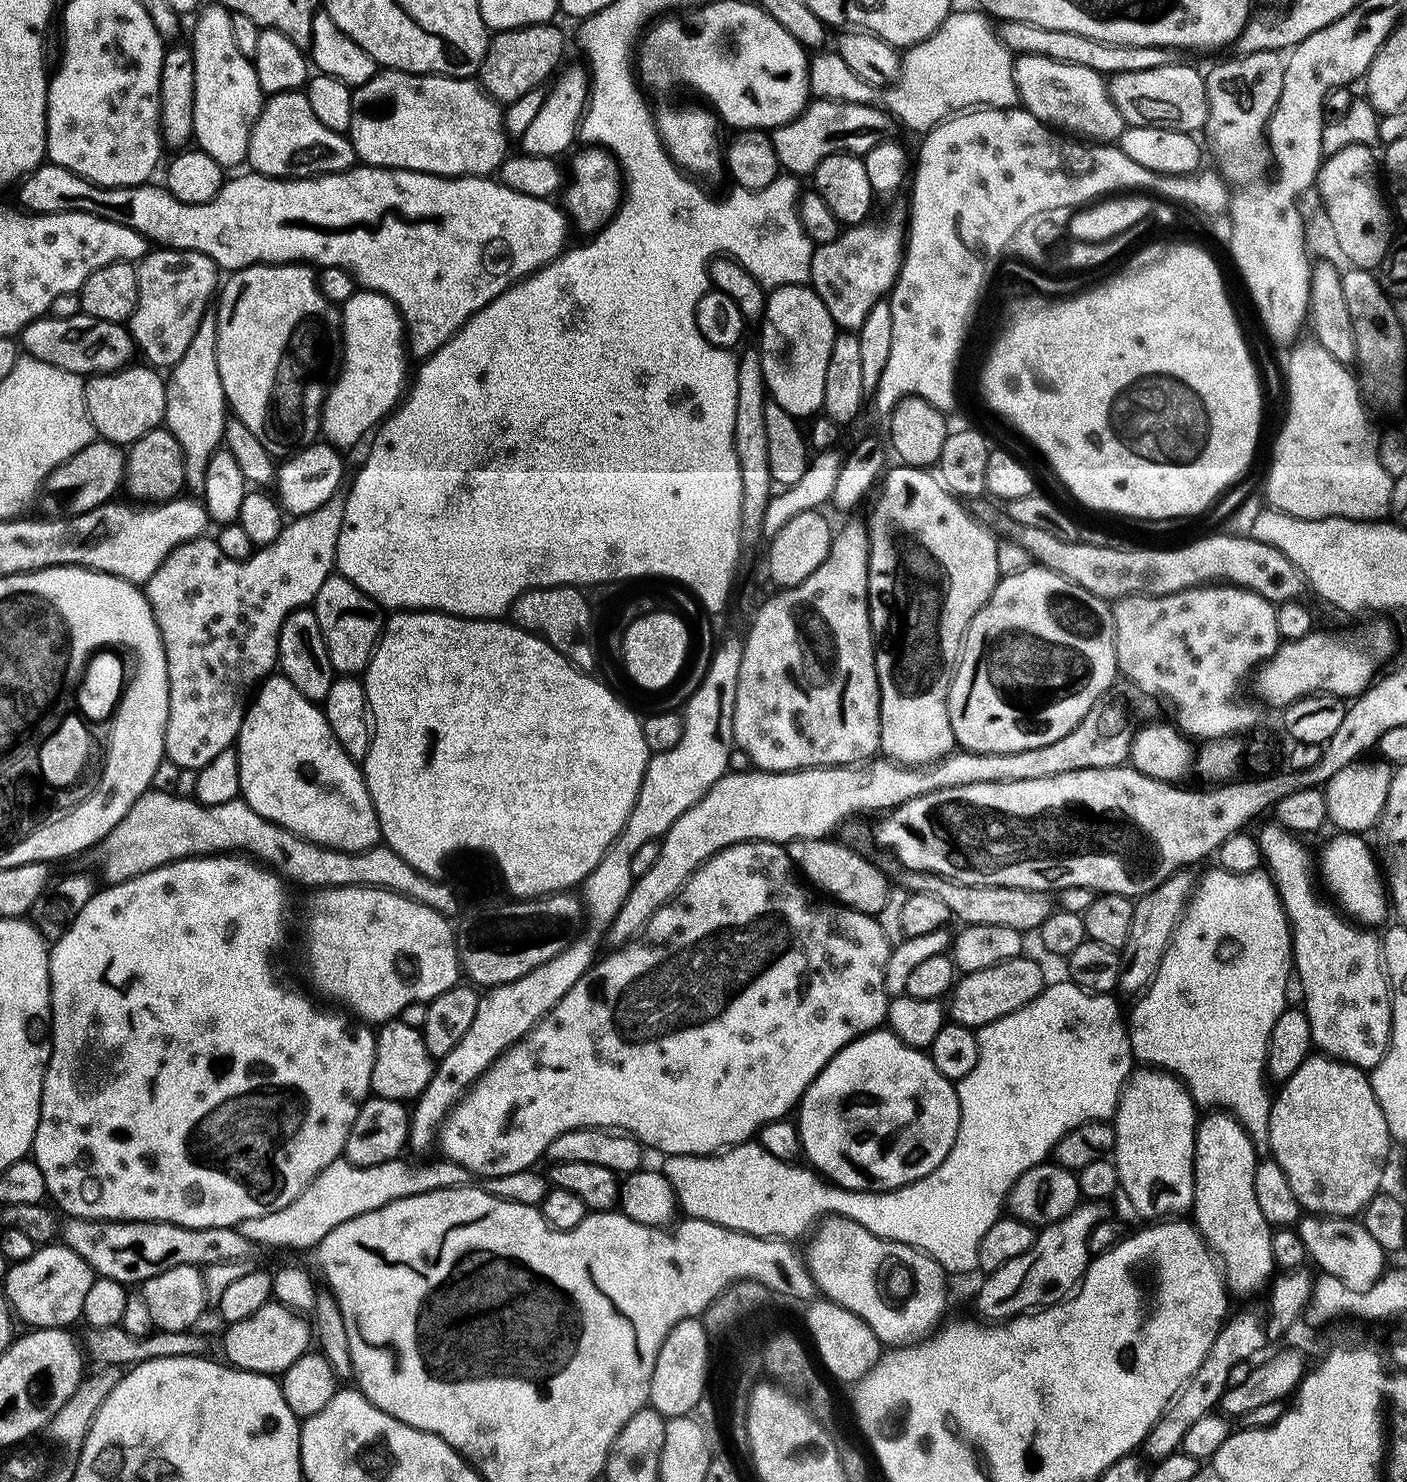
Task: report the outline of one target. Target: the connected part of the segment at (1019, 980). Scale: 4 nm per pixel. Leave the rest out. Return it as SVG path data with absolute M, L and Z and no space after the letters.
M1028 959L1007 960L998 966L990 966L990 970L967 973L950 993L951 1023L979 1030L1022 1010L1039 998L1046 987L1044 968L1038 961Z

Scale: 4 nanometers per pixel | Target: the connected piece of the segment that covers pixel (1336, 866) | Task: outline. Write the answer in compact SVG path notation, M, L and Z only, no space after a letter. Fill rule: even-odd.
M1343 833L1337 835L1320 857L1320 872L1329 890L1336 895L1335 901L1344 914L1369 930L1379 929L1379 924L1390 918L1388 890L1379 861L1361 835Z

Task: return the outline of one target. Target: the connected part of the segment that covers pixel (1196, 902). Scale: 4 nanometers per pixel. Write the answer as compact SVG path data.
M1215 871L1197 883L1155 982L1136 1002L1130 1042L1141 1065L1171 1073L1185 1085L1201 1109L1223 1110L1234 1117L1248 1132L1257 1157L1264 1158L1270 1152L1273 1102L1264 1085L1268 1047L1275 1024L1290 1004L1288 983L1294 980L1292 929L1275 879L1269 873L1267 876L1267 871L1251 872L1245 876Z

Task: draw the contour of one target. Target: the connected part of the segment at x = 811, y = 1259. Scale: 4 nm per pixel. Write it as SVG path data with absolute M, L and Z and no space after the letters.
M830 1216L815 1229L816 1241L806 1248L808 1269L817 1289L829 1301L844 1307L851 1314L862 1318L884 1346L903 1348L929 1339L945 1323L948 1312L949 1273L934 1258L898 1242L890 1242L870 1234L858 1222L850 1222L841 1216Z

